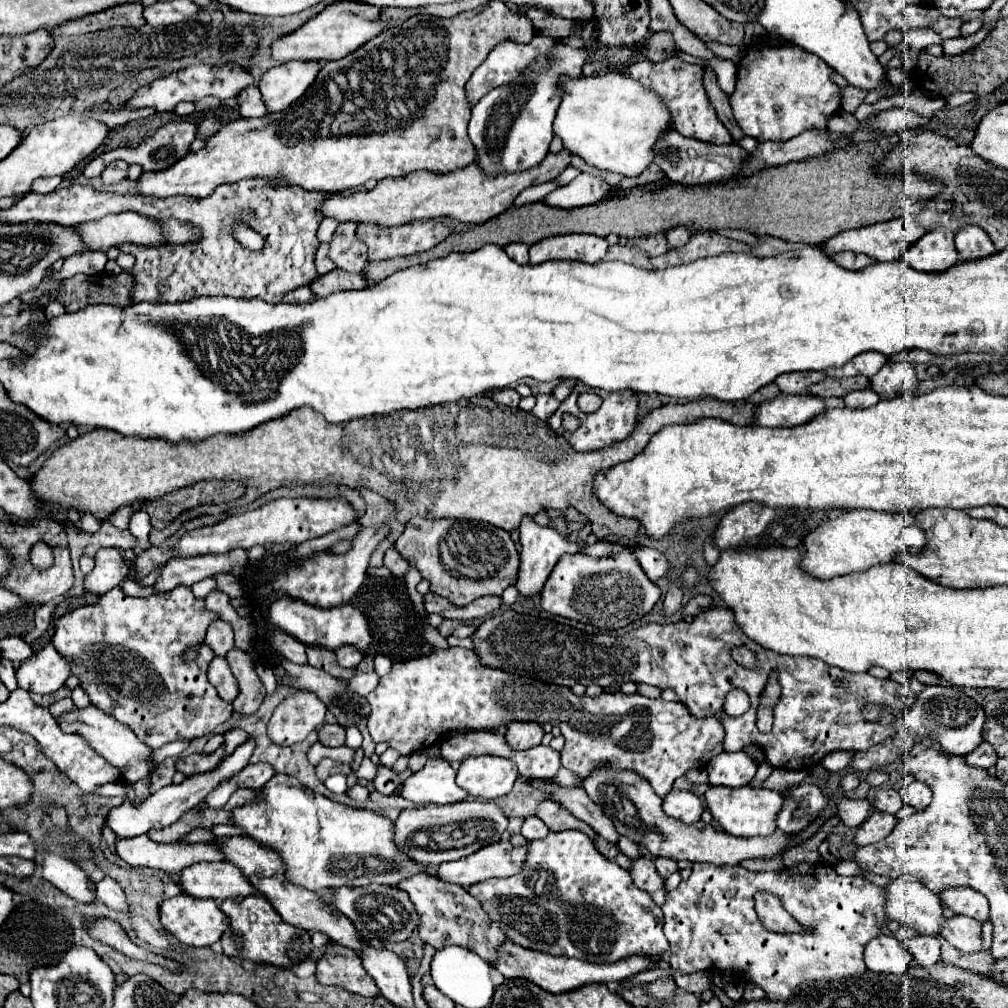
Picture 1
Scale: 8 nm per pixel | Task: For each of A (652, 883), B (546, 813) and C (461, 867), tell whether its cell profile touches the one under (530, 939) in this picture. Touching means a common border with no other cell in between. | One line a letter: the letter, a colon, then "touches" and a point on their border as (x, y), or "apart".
A: touches (643, 890)
B: touches (577, 830)
C: touches (506, 876)

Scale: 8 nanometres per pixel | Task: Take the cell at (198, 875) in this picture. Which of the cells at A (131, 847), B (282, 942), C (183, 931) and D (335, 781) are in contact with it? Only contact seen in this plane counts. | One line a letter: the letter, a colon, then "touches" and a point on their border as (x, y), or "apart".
A: touches (200, 862)
B: touches (241, 899)
C: touches (203, 898)
D: apart

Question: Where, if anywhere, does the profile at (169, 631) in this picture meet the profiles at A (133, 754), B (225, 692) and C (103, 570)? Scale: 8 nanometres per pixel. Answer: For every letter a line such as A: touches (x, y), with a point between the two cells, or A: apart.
A: touches (123, 724)
B: touches (213, 685)
C: touches (109, 590)

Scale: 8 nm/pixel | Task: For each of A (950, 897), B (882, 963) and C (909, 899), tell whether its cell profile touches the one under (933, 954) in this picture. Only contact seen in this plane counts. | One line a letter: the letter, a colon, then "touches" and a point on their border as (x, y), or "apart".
A: apart
B: touches (909, 953)
C: touches (928, 934)

